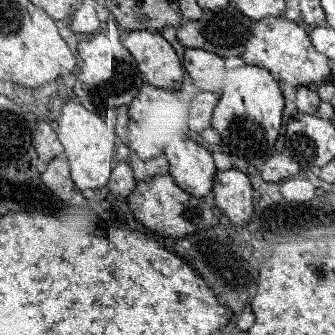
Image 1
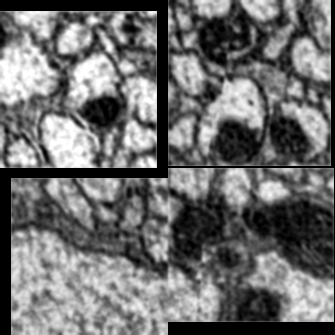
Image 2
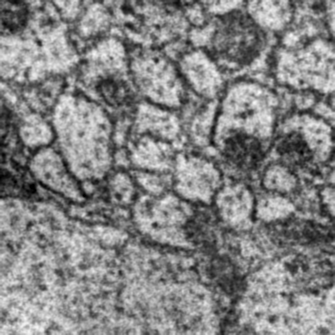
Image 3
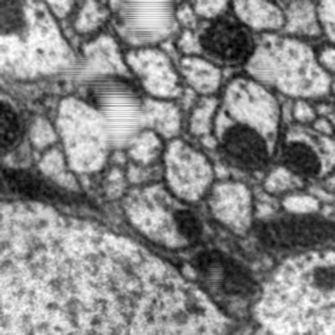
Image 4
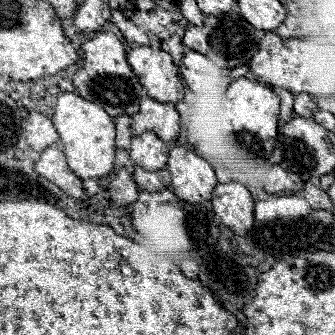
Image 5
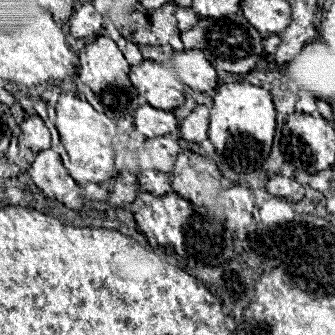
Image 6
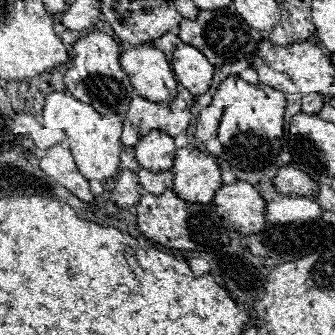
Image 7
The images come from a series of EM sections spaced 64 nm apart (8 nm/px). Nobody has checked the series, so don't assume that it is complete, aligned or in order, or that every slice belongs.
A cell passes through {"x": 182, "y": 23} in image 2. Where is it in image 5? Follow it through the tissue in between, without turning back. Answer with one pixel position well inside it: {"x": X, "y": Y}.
{"x": 190, "y": 9}

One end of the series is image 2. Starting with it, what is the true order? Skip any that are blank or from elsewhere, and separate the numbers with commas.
2, 6, 3, 7, 5, 4, 1

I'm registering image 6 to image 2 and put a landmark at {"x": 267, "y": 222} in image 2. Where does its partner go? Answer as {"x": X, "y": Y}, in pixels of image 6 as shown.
{"x": 267, "y": 245}

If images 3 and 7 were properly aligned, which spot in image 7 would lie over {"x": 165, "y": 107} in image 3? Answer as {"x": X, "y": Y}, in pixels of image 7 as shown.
{"x": 157, "y": 103}

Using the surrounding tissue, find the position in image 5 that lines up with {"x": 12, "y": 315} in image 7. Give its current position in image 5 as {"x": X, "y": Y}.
{"x": 9, "y": 314}

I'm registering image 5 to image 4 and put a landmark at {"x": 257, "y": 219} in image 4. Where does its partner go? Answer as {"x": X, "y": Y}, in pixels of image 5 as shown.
{"x": 255, "y": 220}

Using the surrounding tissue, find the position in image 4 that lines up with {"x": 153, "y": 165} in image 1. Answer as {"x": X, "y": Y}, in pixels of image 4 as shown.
{"x": 147, "y": 170}

